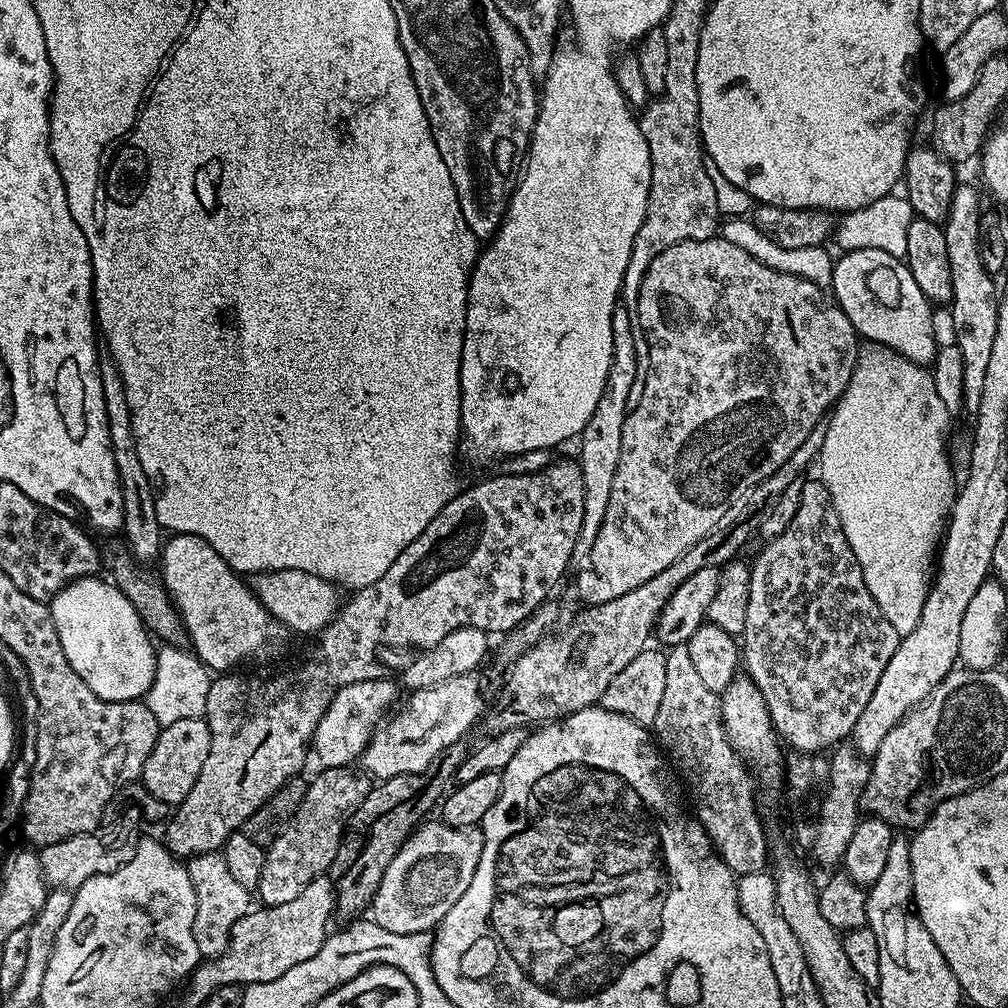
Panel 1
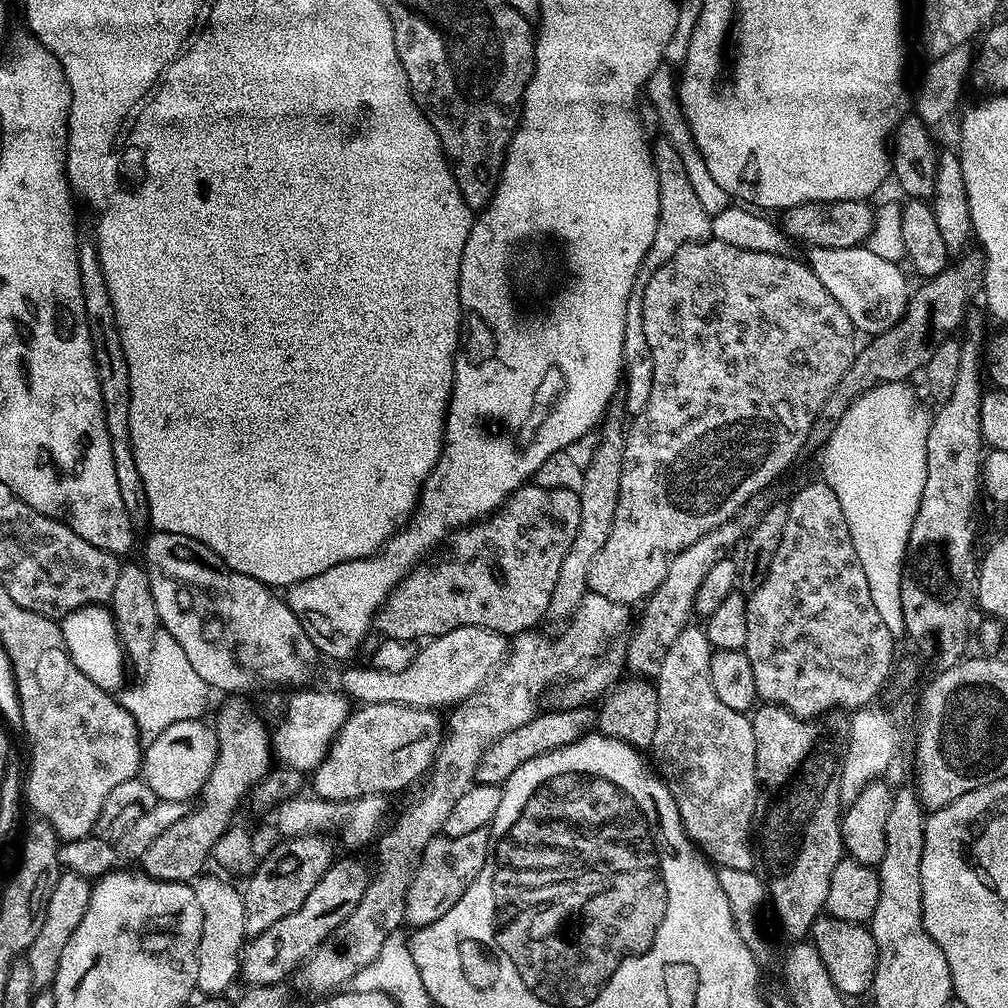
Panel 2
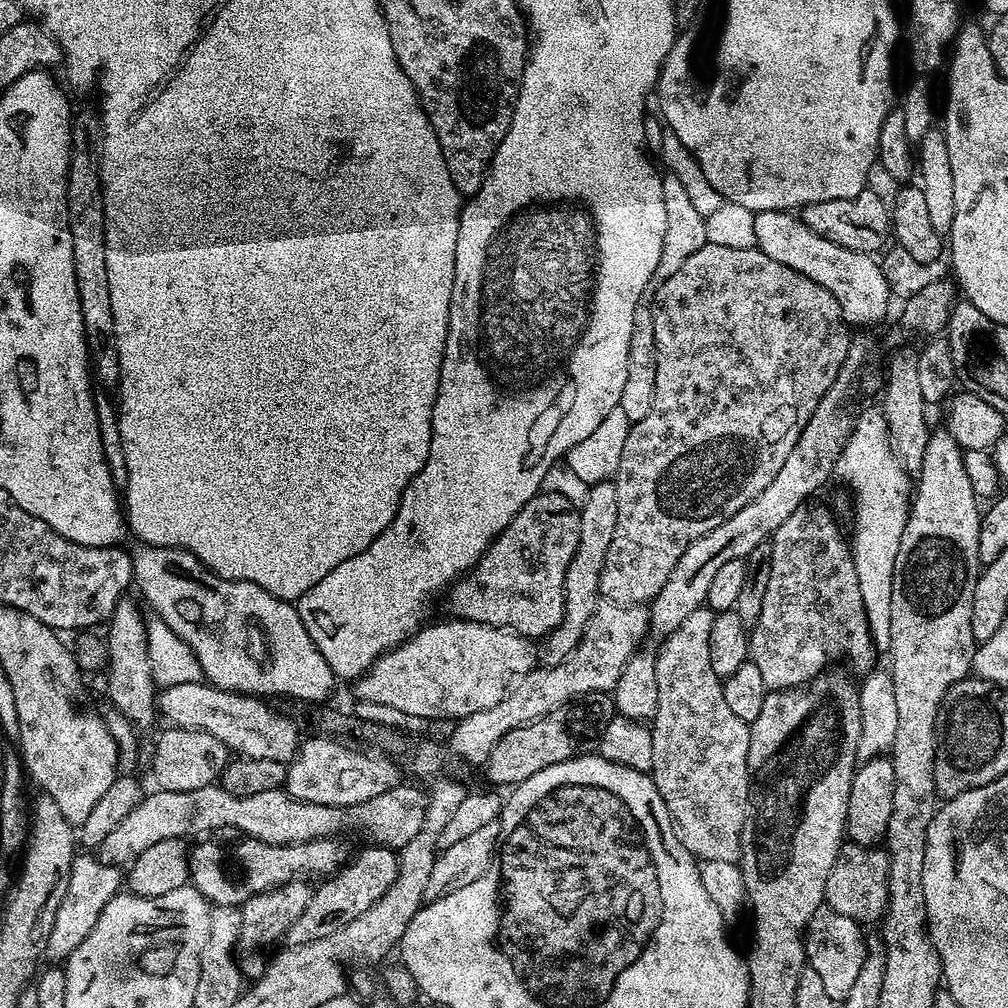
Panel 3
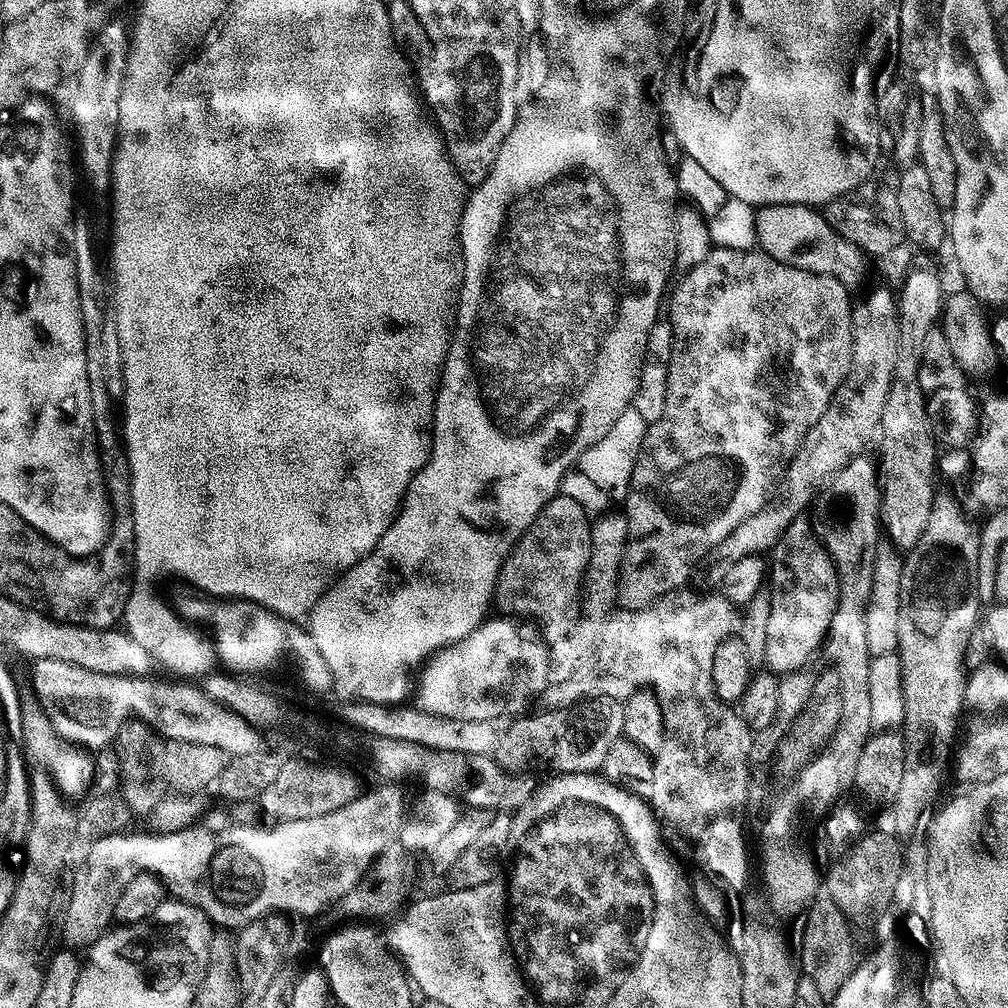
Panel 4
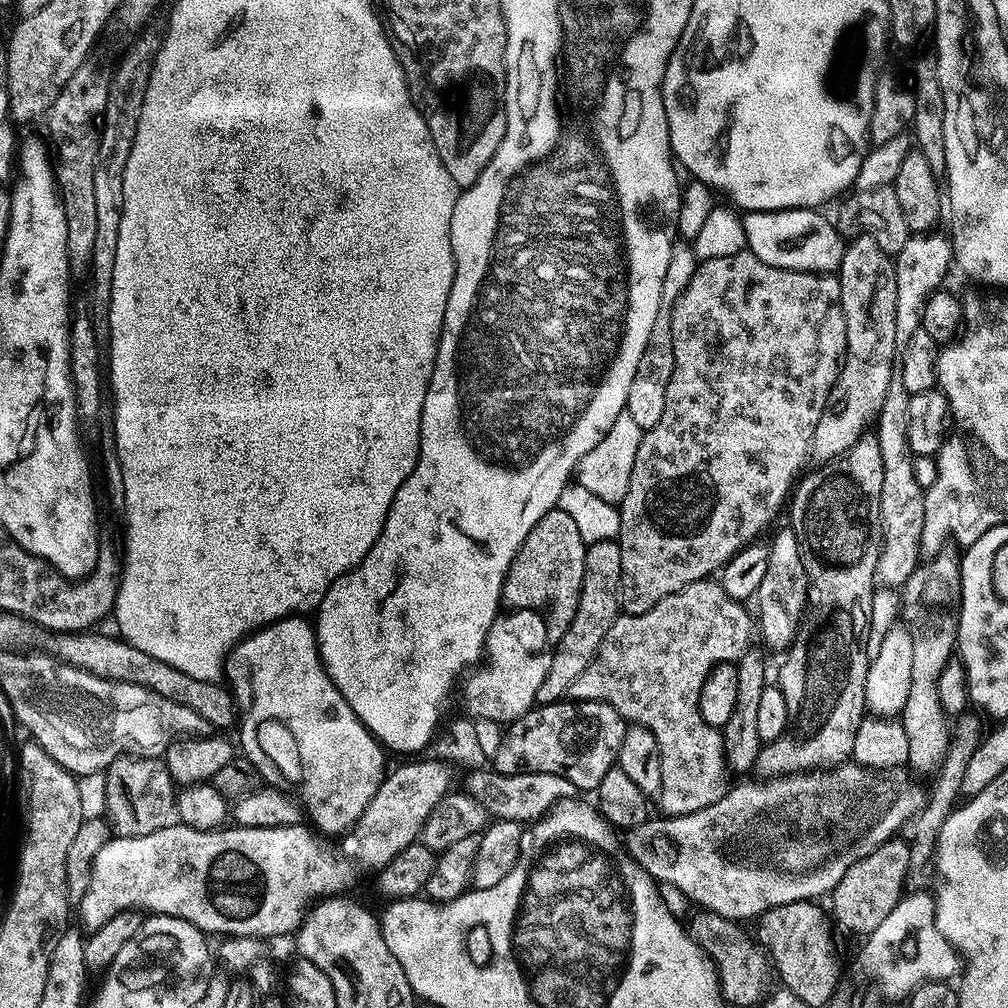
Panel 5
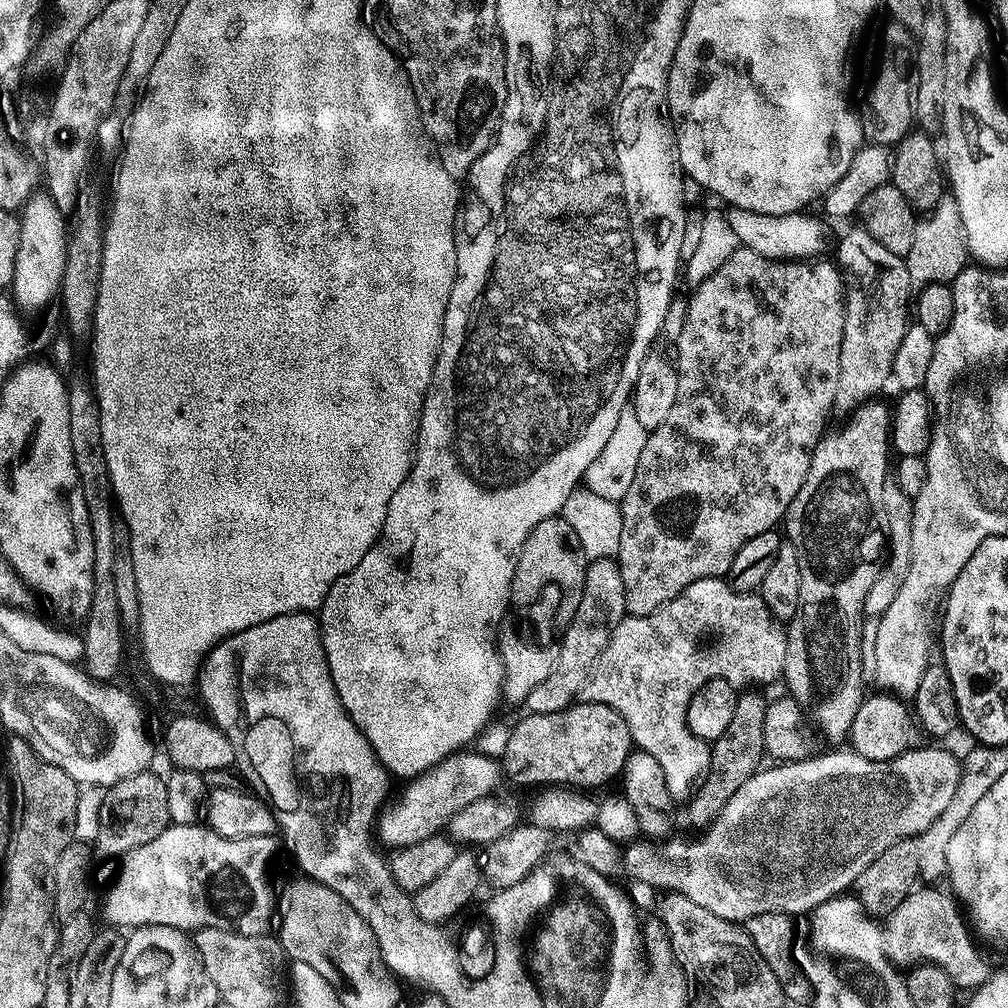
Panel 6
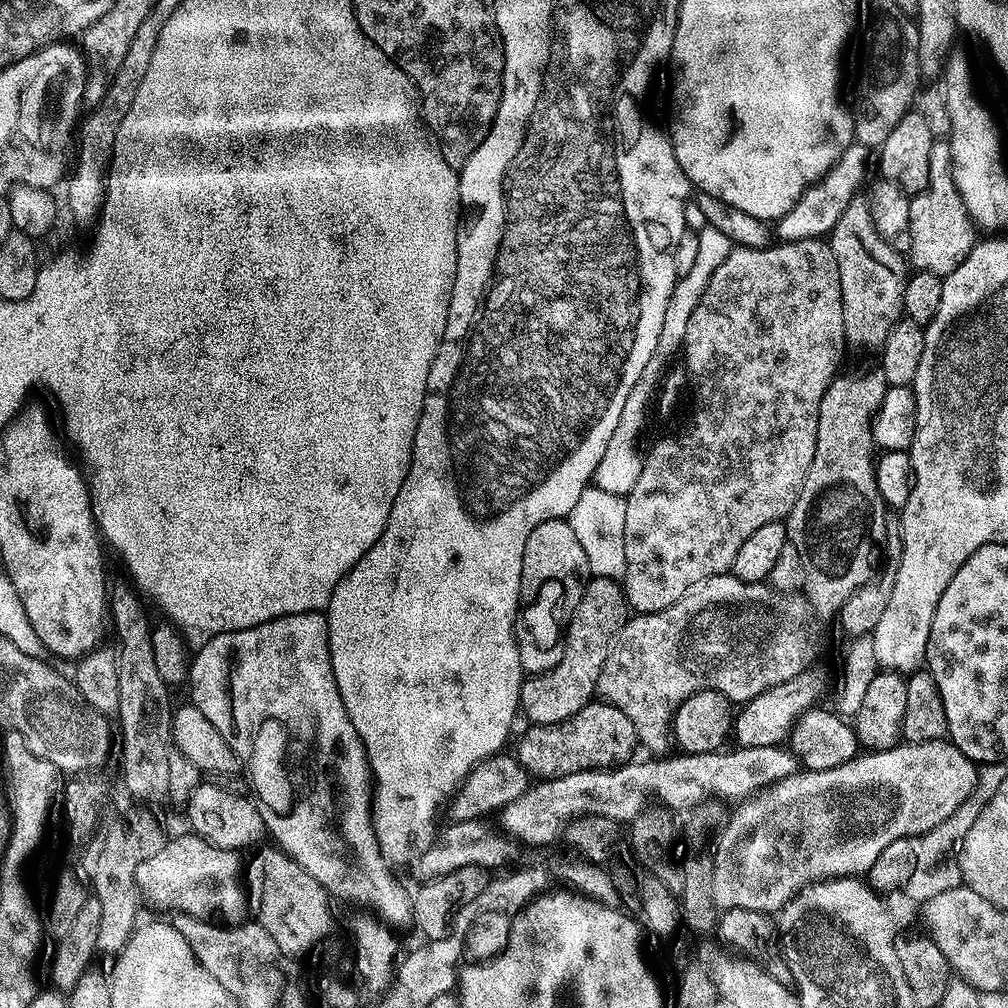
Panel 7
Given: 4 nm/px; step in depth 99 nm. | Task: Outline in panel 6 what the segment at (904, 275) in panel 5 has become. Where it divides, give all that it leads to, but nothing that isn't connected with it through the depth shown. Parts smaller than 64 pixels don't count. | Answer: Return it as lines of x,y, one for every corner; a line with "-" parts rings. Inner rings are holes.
944,194
926,214
921,215
914,230
914,243
906,257
908,273
917,285
948,284
969,263
968,244
964,241
962,218
958,214
956,200
950,194

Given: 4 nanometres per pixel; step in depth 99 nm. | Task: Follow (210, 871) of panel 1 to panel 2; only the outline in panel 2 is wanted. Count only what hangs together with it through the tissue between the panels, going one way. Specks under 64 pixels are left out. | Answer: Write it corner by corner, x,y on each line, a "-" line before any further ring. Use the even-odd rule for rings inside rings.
201,875
194,884
198,906
202,906
202,934
198,942
197,989
204,996
227,993
240,976
240,961
246,947
246,910
239,887
227,884
216,876

